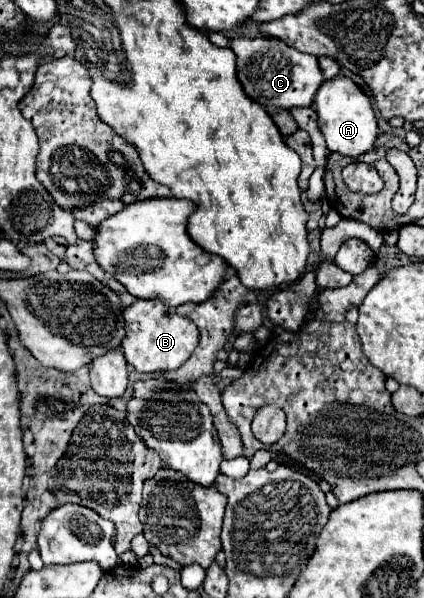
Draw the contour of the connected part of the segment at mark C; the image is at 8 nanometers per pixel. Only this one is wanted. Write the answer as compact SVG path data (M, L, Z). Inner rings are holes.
M233 37L229 39L229 47L237 57L237 79L247 93L249 99L255 99L257 103L269 107L311 107L315 99L317 87L323 83L323 75L319 71L317 57L295 51L287 47L279 39L263 39L263 37Z

